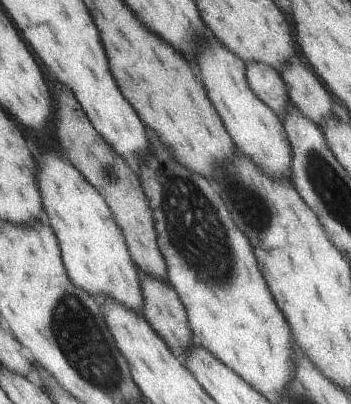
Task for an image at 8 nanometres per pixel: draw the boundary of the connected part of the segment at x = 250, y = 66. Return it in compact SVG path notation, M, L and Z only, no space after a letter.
M248 62L245 66L247 67L247 80L255 96L264 104L269 105L270 109L273 109L283 119L290 101L280 72L269 65L258 62Z

